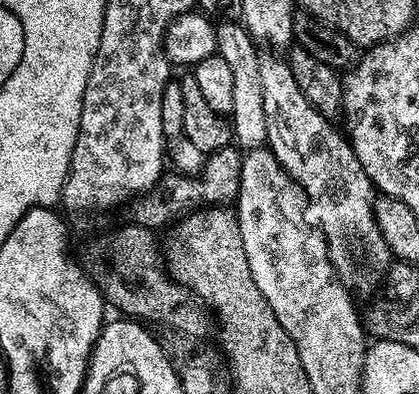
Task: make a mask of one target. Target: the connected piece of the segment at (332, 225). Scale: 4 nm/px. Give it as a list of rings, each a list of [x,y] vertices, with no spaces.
[[[264,55],[261,56],[260,66],[262,67],[262,103],[266,106],[267,148],[271,149],[278,163],[302,190],[310,206],[311,216],[320,232],[324,234],[324,241],[328,244],[328,257],[336,268],[340,282],[357,294],[368,293],[383,277],[385,280],[389,276],[394,264],[390,247],[386,247],[386,239],[382,239],[382,231],[378,231],[378,223],[374,219],[372,181],[366,175],[366,171],[362,171],[362,163],[358,163],[358,155],[354,155],[351,140],[341,130],[340,134],[332,126],[333,122],[323,117],[308,102],[306,95],[302,95],[302,87],[298,87],[287,60],[283,56]]]

